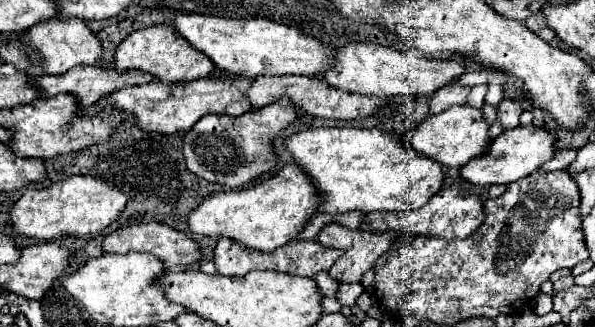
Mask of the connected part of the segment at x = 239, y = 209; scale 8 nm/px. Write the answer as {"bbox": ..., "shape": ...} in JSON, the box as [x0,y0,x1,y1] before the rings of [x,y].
{"bbox":[187,165,319,251],"shape":[[[285,165],[271,179],[249,189],[211,193],[189,213],[187,227],[195,235],[207,235],[213,239],[227,237],[251,249],[275,251],[297,237],[305,221],[315,213],[317,205],[319,197],[311,179],[297,165]]]}

